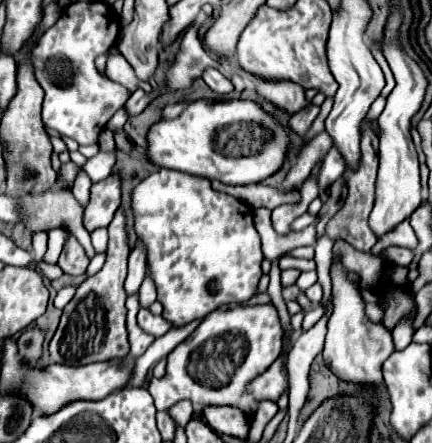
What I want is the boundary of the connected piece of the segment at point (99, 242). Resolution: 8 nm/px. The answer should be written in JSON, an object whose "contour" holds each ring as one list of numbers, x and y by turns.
{"contour":[[107,228,93,230,93,232,91,232,91,244,93,244,93,248,95,248,95,254,105,252,105,246,107,246]]}

